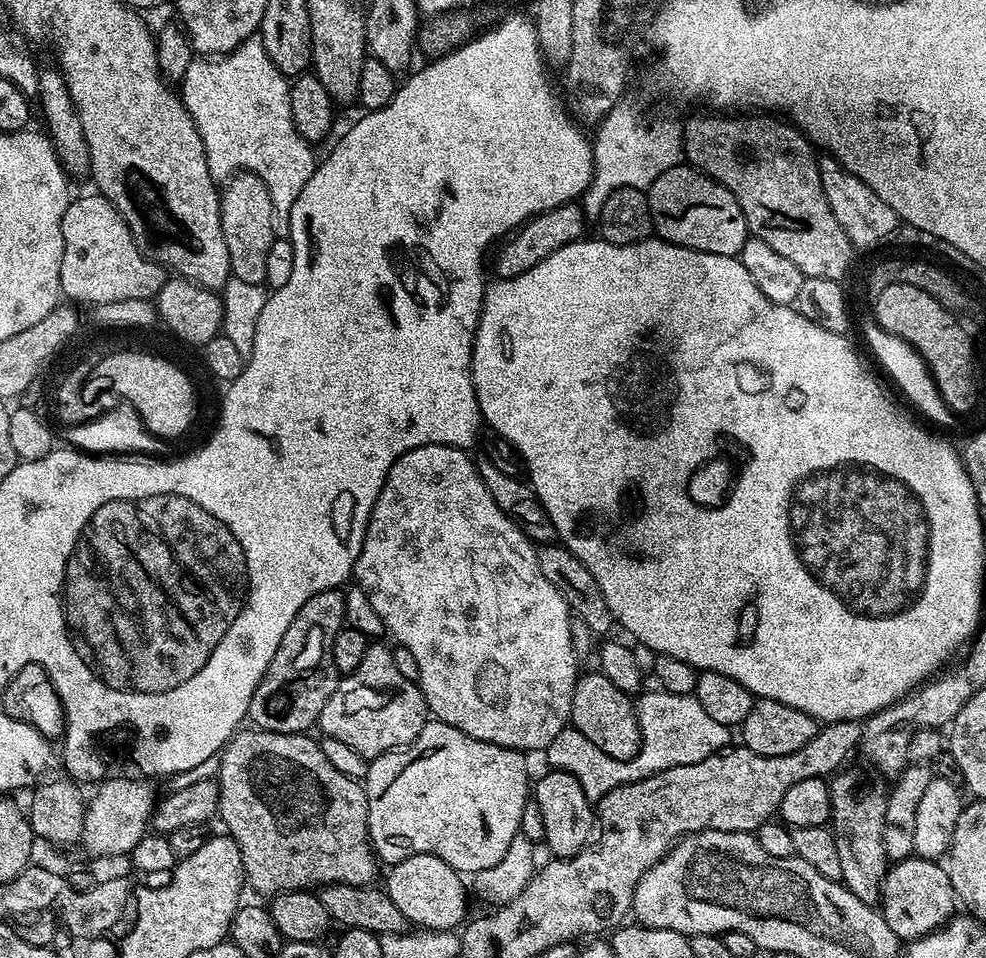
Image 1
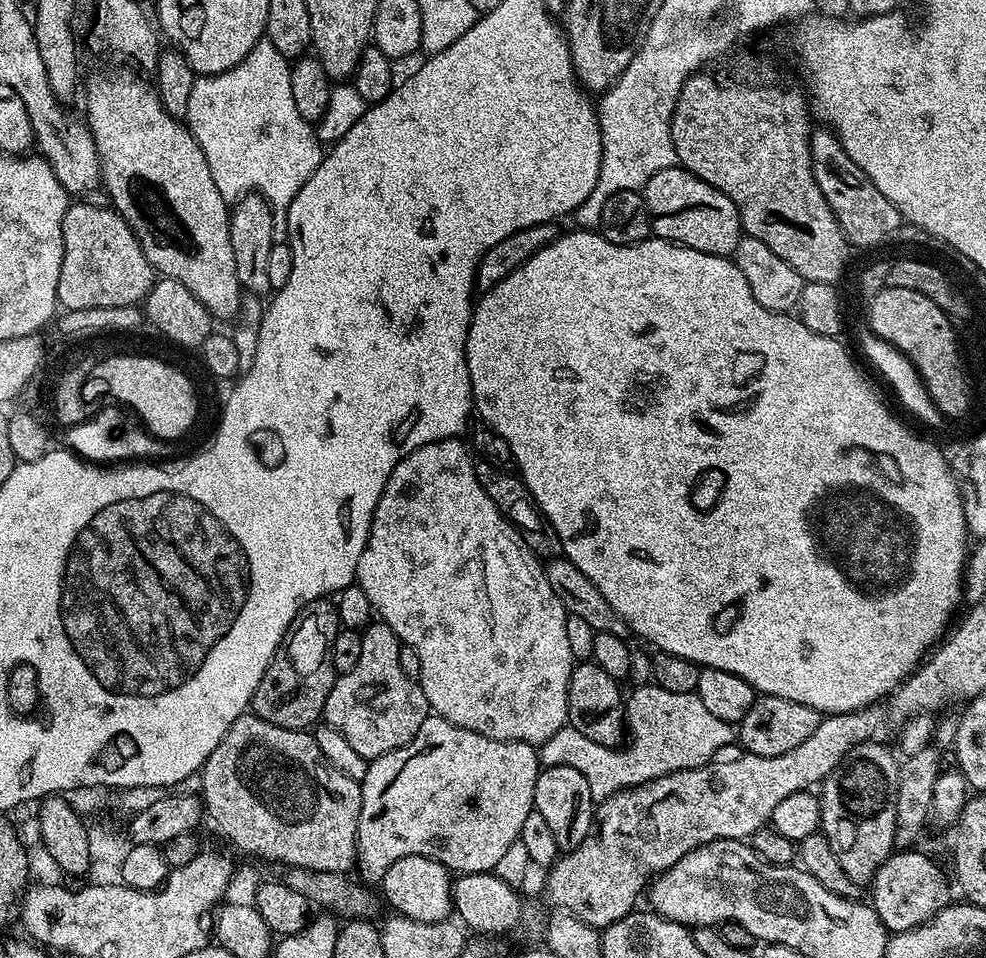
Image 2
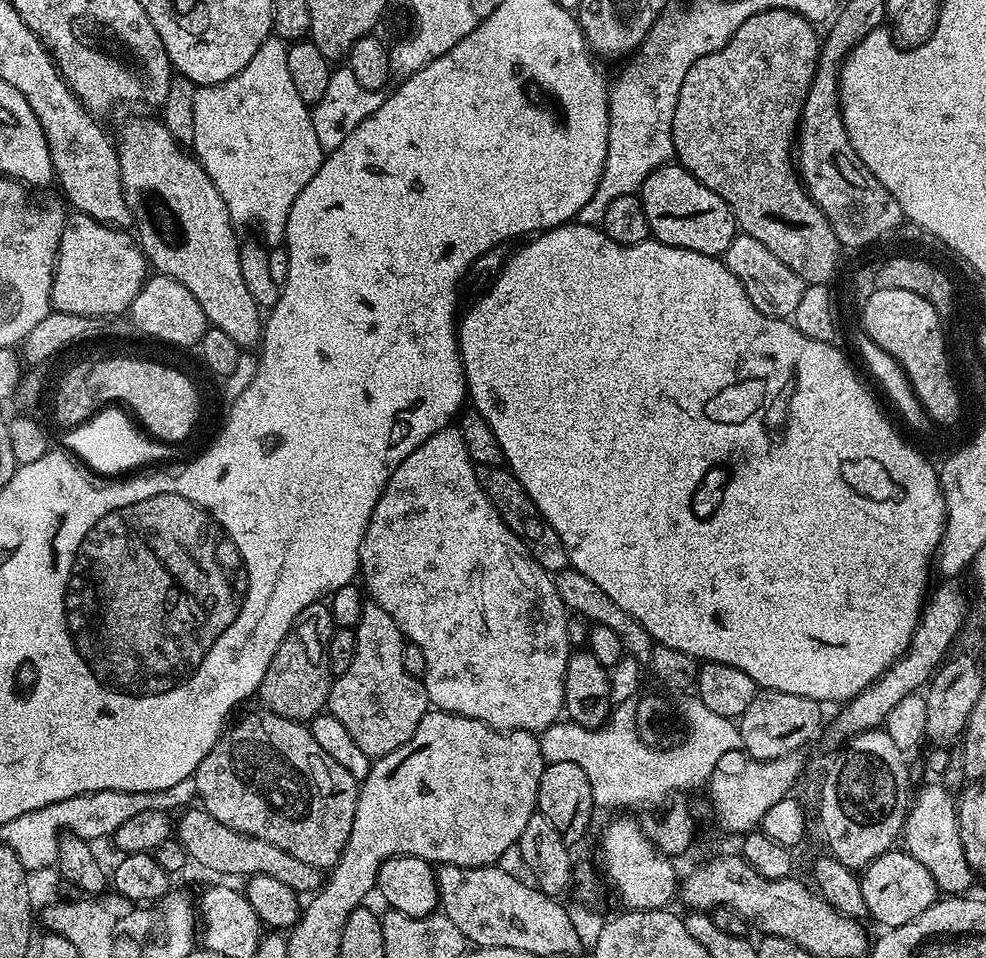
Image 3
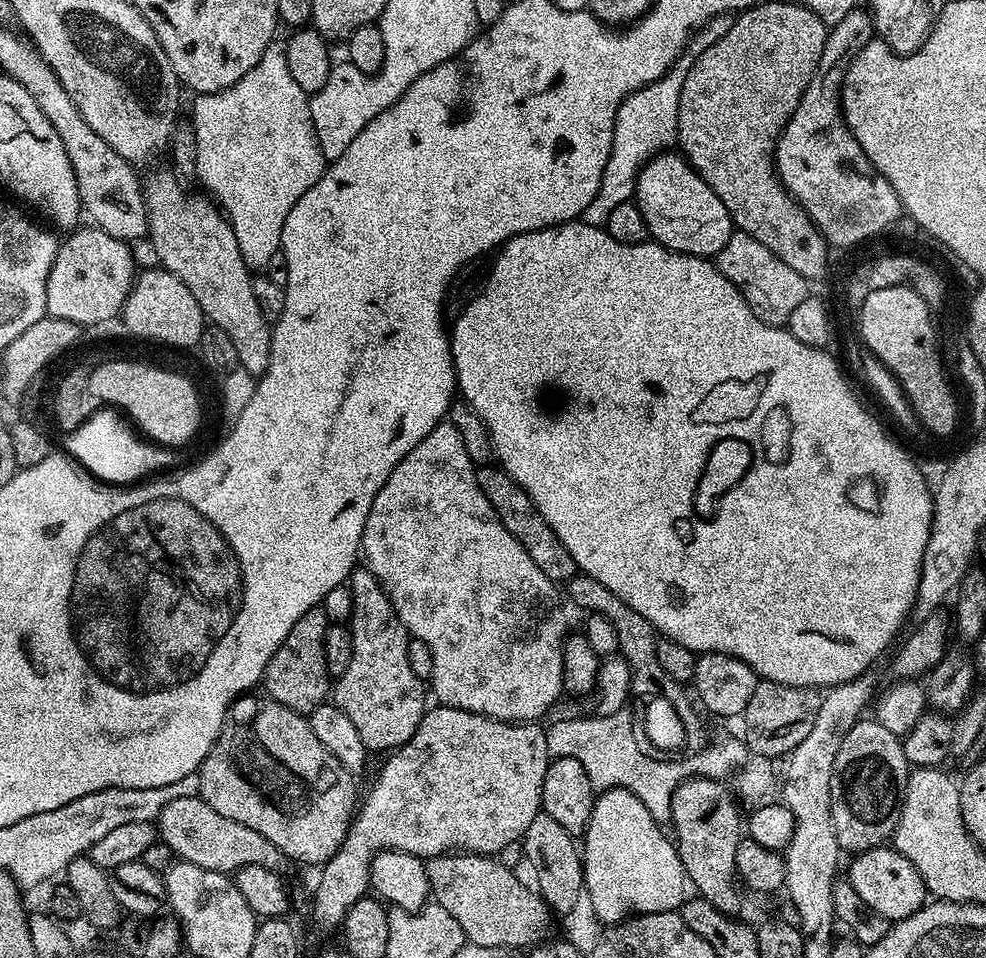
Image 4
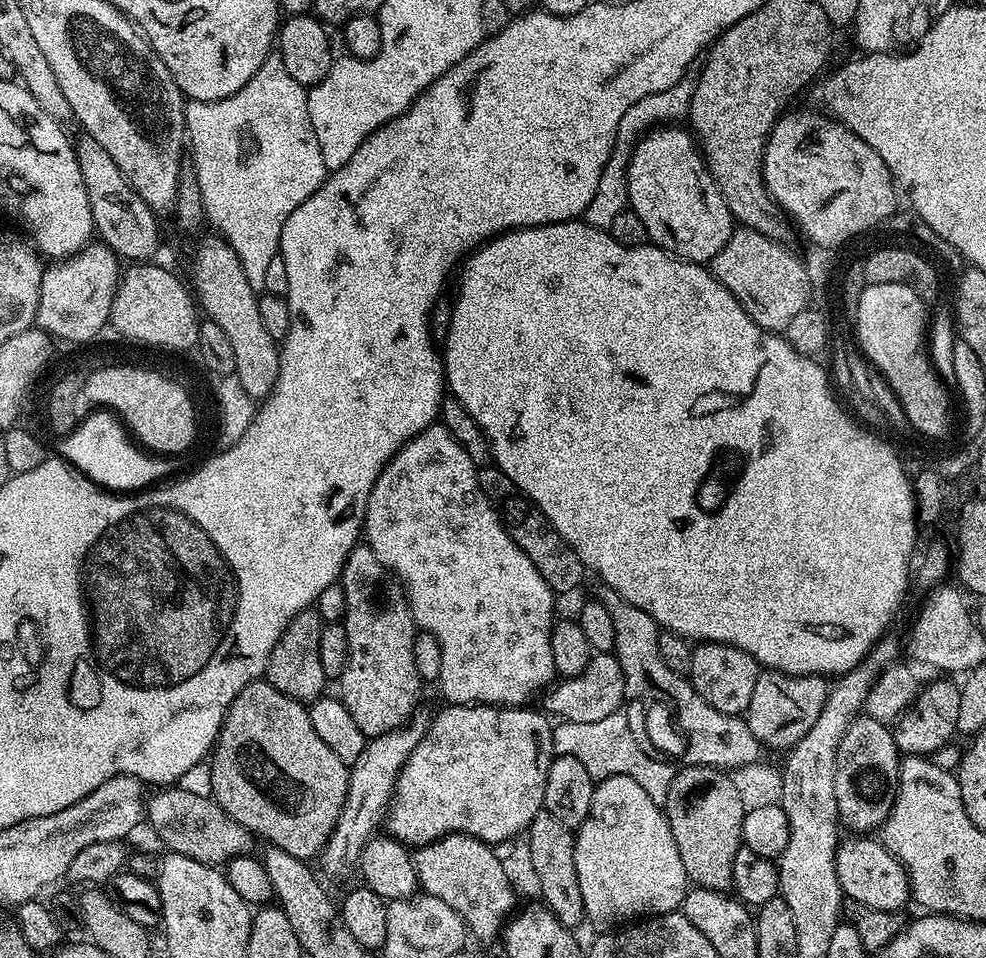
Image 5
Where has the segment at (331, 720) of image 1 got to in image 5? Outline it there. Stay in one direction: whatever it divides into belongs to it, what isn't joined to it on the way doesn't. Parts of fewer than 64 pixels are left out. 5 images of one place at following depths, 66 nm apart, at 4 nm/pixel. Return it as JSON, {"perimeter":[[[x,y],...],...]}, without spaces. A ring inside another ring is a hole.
{"perimeter":[[[357,546],[352,549],[344,563],[342,583],[348,603],[342,623],[350,642],[350,658],[338,681],[338,699],[344,703],[346,710],[350,710],[358,730],[362,730],[366,738],[390,734],[390,730],[398,730],[412,719],[417,711],[416,703],[420,700],[422,681],[414,667],[414,638],[418,629],[408,608],[403,584],[388,571],[372,548]]]}

